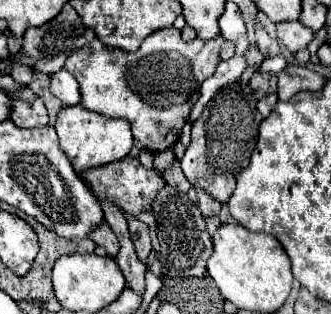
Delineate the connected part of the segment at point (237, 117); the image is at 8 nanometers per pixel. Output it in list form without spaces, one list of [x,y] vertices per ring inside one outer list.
[[[237,80],[235,84],[229,84],[225,92],[227,94],[217,94],[193,122],[191,144],[181,160],[187,180],[195,188],[205,188],[221,204],[225,204],[233,194],[235,176],[249,164],[249,156],[257,144],[257,130],[263,120],[249,82]]]

